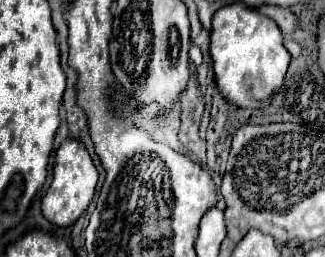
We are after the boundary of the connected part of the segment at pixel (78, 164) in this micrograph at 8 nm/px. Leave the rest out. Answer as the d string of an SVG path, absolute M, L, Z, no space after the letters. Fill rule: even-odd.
M67 139L61 143L61 147L57 149L55 155L55 165L53 165L53 181L41 201L41 209L43 215L49 223L57 225L57 227L69 227L73 225L81 213L89 207L93 195L95 195L95 187L99 181L99 173L93 165L91 155L87 153L85 145L77 139Z

